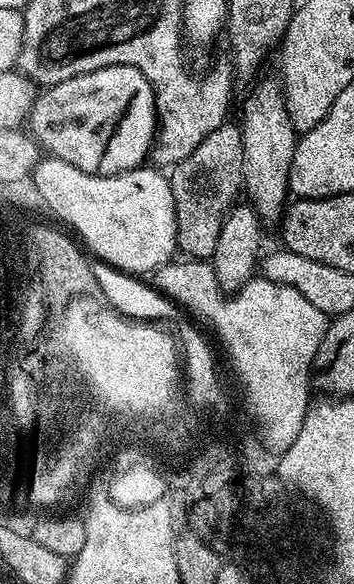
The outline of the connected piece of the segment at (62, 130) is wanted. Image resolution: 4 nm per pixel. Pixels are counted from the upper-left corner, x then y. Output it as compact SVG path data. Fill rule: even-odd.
M104 66L100 70L92 70L88 74L76 74L76 78L68 78L59 84L49 85L45 90L39 91L34 98L34 105L28 117L28 132L31 137L43 149L47 148L49 155L56 160L63 160L72 166L76 166L80 170L84 170L88 174L96 174L97 176L115 176L121 172L128 172L132 168L137 168L143 163L142 160L151 155L152 145L156 135L158 126L158 110L154 106L154 91L148 82L148 78L144 78L144 74L140 74L140 70L136 70L132 66Z

